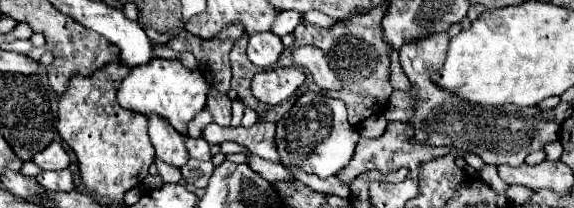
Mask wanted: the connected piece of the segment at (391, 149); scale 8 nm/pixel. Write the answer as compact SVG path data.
M391 121L381 137L377 137L377 139L361 139L361 141L357 143L355 155L353 155L353 159L349 161L349 165L347 165L345 169L341 169L339 173L335 173L335 177L337 177L341 183L349 185L357 175L361 175L361 173L367 171L367 169L377 169L377 171L381 171L381 173L391 173L391 171L397 171L397 169L401 169L401 167L409 167L409 171L415 171L415 169L411 169L411 167L419 167L423 161L429 161L429 159L435 159L435 157L443 157L445 153L455 151L455 153L459 153L459 155L463 155L463 151L453 149L453 147L433 149L431 145L411 145L411 143L407 141L407 139L409 139L409 137L407 137L409 133L411 133L411 125L405 125L405 123L399 123L399 121Z

